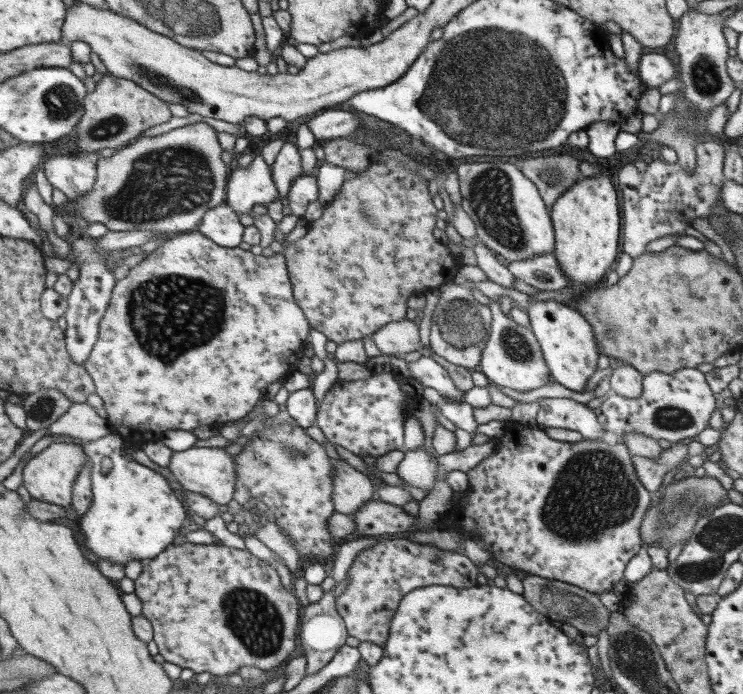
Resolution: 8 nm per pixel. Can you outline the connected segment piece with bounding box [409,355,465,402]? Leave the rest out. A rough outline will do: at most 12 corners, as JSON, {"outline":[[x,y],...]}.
{"outline":[[434,355],[409,363],[411,376],[450,401],[465,402]]}

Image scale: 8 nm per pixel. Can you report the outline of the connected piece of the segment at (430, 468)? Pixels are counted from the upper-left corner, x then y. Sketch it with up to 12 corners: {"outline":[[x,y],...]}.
{"outline":[[425,448],[406,451],[397,472],[410,486],[429,492],[437,460]]}

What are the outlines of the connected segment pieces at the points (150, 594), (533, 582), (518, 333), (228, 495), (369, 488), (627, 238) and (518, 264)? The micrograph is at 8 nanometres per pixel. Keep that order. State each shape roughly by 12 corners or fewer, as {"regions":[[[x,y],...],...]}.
{"regions":[[[171,543],[134,580],[159,656],[281,667],[301,604],[247,549]],[[523,578],[535,610],[581,634],[609,628],[601,598],[567,582]],[[497,301],[479,366],[490,383],[521,392],[552,376],[531,326]],[[222,448],[173,452],[184,489],[217,505],[234,500],[234,456]],[[341,456],[335,470],[333,504],[353,515],[377,499],[371,477]],[[695,144],[695,170],[651,161],[619,166],[622,244],[707,217],[725,180],[725,149]],[[554,253],[507,262],[540,290],[571,284]]]}

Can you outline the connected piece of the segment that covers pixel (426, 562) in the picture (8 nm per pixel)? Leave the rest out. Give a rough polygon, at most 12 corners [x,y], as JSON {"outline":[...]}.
{"outline":[[408,538],[365,547],[337,597],[348,634],[384,647],[403,597],[473,588],[463,552]]}

